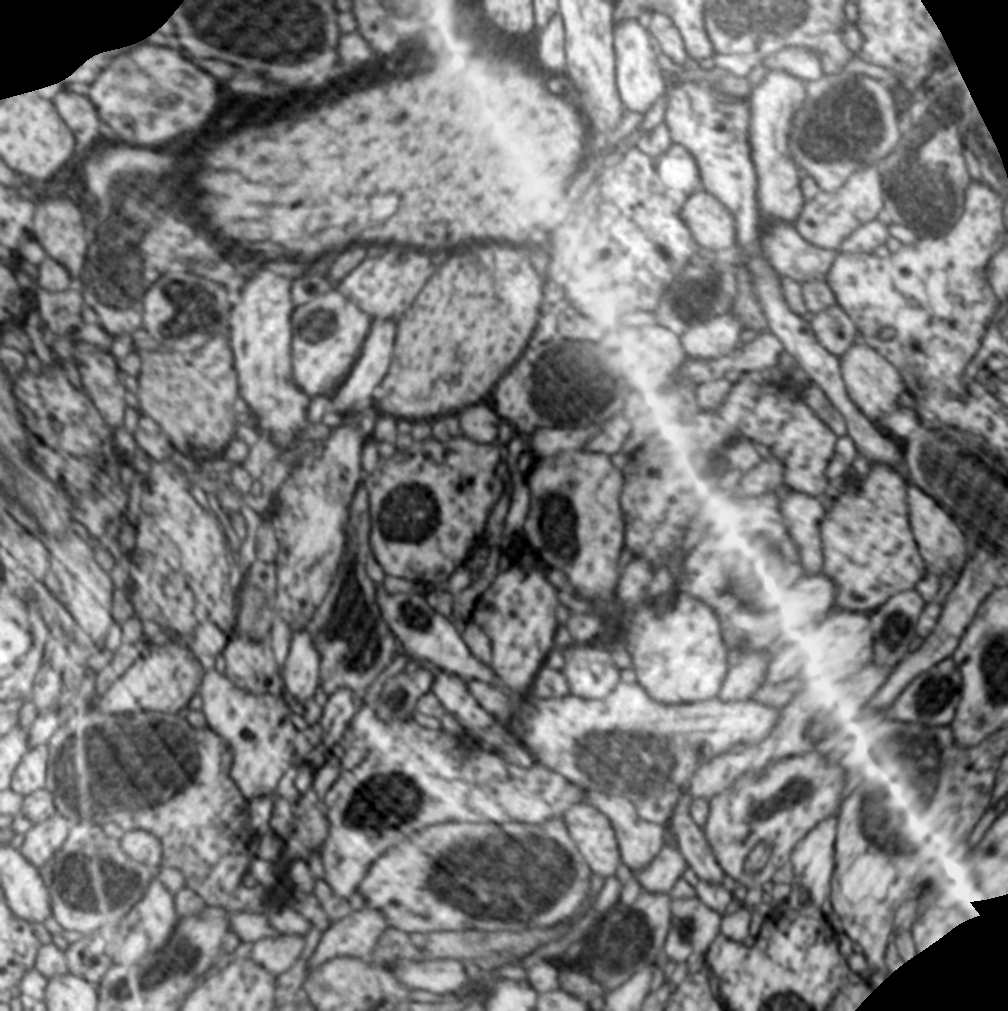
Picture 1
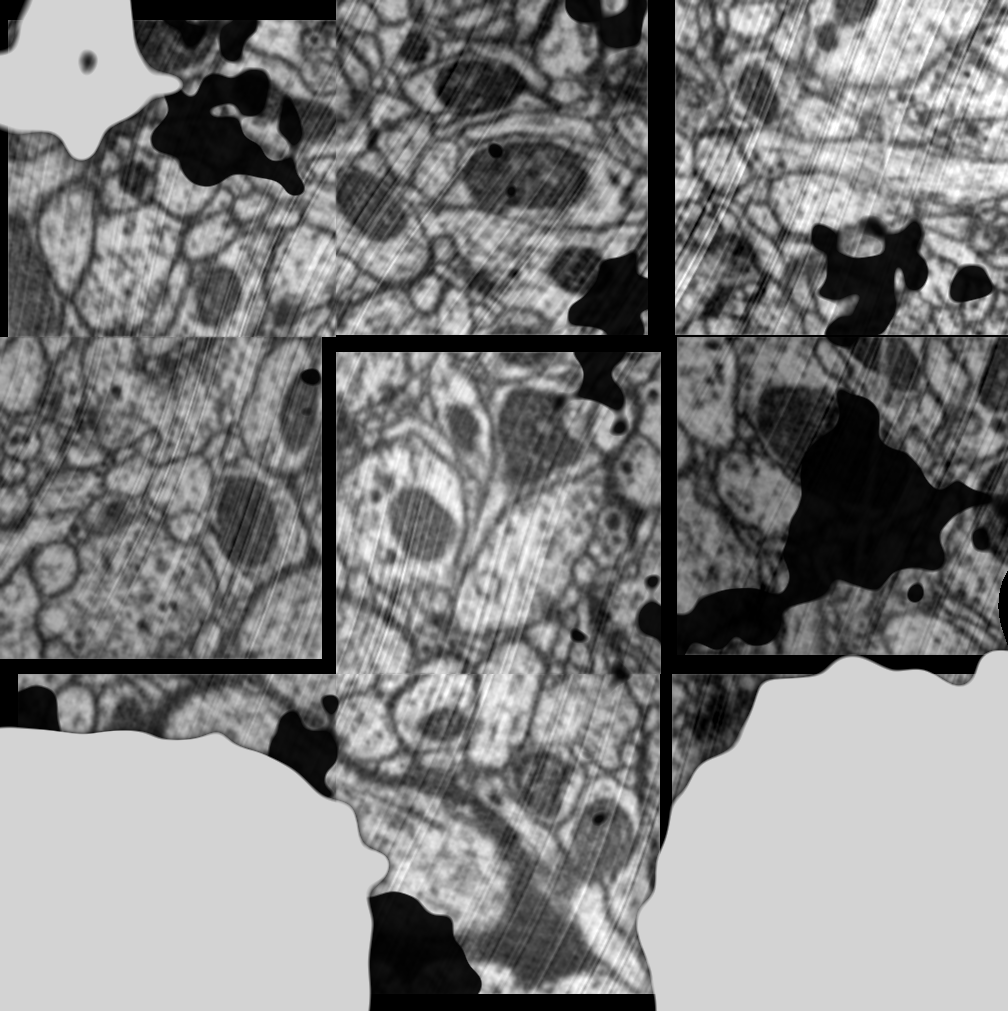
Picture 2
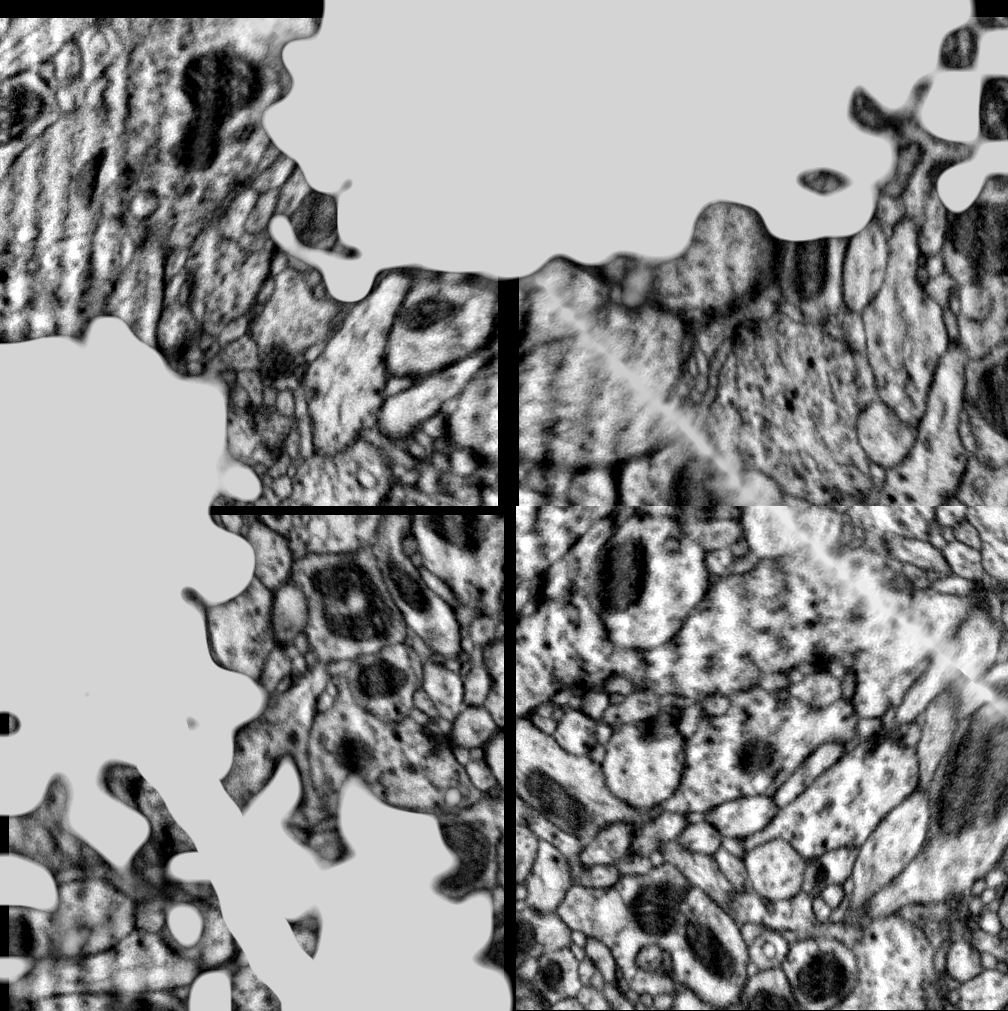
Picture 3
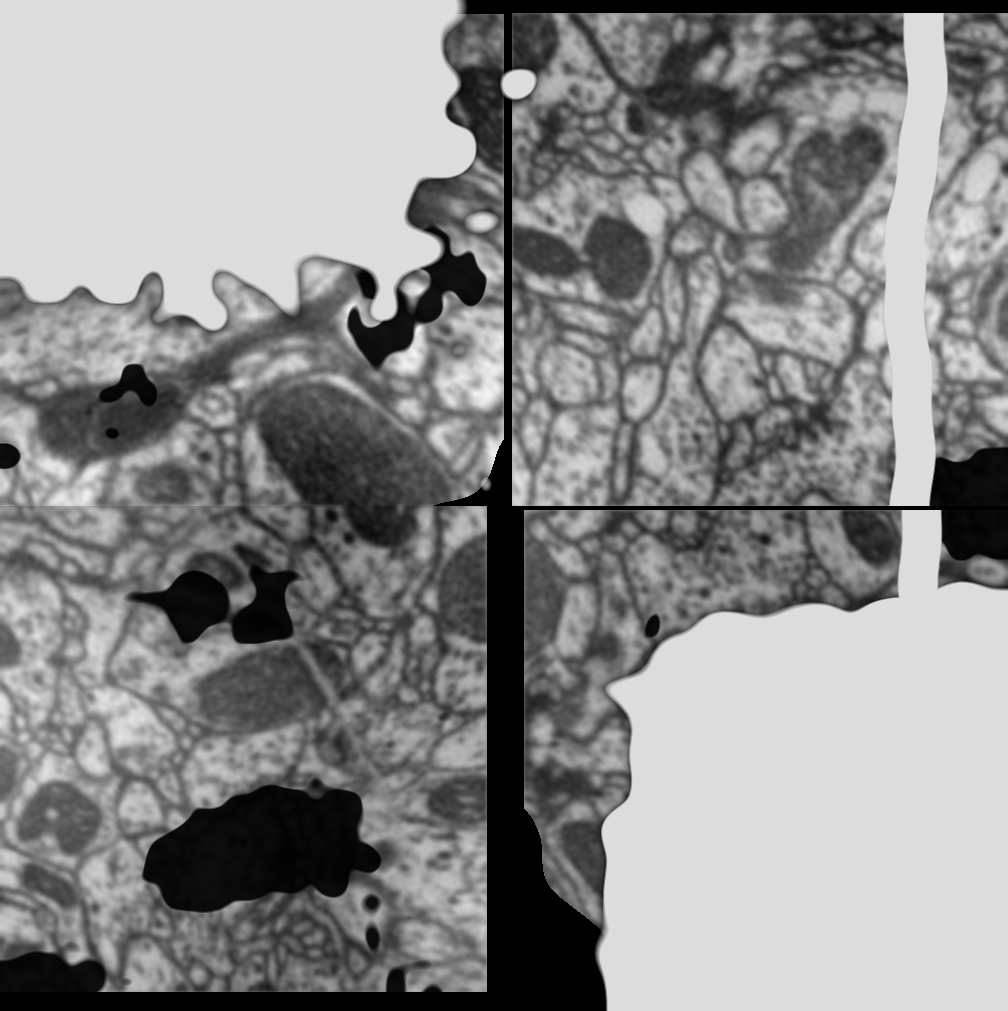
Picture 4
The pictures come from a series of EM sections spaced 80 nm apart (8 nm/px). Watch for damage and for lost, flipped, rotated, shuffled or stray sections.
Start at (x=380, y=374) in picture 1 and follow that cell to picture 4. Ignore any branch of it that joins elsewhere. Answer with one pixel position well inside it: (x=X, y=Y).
(x=0, y=867)

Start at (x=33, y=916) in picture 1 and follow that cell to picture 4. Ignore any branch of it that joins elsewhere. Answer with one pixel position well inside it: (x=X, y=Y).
(x=276, y=509)

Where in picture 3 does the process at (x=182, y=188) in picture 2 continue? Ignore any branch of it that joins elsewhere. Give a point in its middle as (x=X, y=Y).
(x=775, y=871)

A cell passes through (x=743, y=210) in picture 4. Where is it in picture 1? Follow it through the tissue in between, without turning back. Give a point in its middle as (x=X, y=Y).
(x=594, y=833)

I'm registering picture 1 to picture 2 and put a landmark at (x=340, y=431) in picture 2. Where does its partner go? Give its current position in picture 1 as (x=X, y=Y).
(x=519, y=542)

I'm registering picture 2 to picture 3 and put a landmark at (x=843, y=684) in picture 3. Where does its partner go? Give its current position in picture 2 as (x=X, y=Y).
(x=142, y=340)

